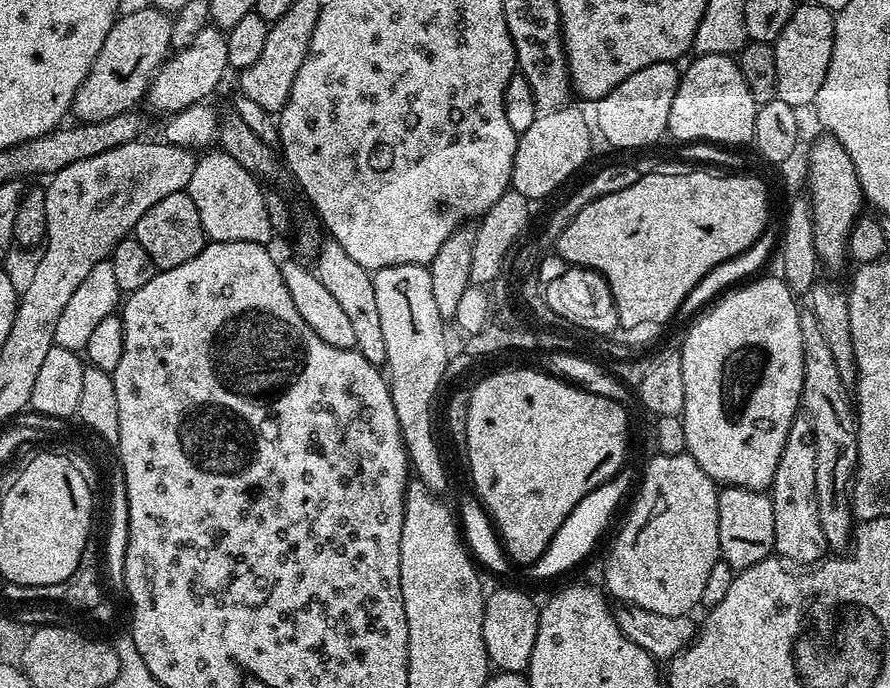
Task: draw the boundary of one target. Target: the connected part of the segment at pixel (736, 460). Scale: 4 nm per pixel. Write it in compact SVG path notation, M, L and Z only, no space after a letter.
M779 275L763 276L749 279L735 290L725 291L707 311L697 315L691 321L692 329L685 334L684 345L679 345L678 348L682 362L682 390L684 391L682 419L688 455L694 458L694 462L698 462L698 466L702 466L702 470L706 470L706 474L710 474L710 478L716 481L717 485L729 488L749 488L755 492L763 492L772 487L774 474L778 470L778 458L782 458L782 446L786 446L786 434L790 434L790 426L798 415L803 394L803 342L802 330L799 329L800 308L798 303L796 304L797 297L788 289L788 285Z

